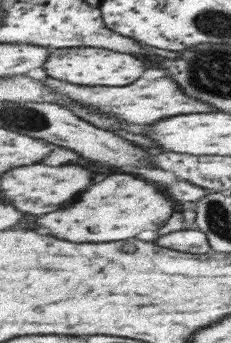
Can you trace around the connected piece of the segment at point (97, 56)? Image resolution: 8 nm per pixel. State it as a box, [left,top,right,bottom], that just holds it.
[44,47,147,85]

